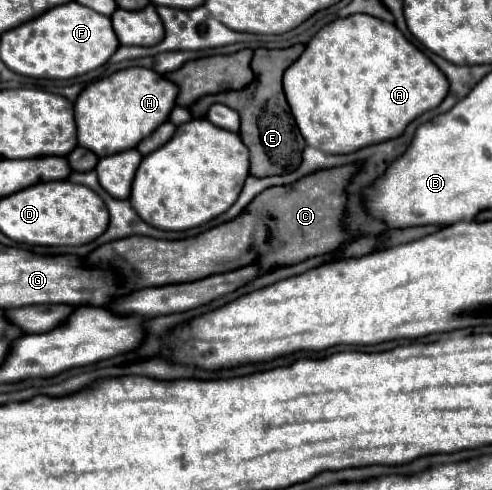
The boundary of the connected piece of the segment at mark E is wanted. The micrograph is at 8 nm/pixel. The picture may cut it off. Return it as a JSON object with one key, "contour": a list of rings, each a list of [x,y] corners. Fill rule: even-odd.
{"contour":[[[296,44],[286,50],[258,48],[252,58],[254,82],[236,94],[240,104],[232,104],[232,108],[240,114],[240,138],[250,148],[250,176],[264,178],[272,174],[290,174],[290,170],[298,168],[302,162],[306,142],[298,132],[298,126],[294,124],[294,118],[282,92],[282,74],[296,58],[300,58],[302,52],[302,44]]]}

